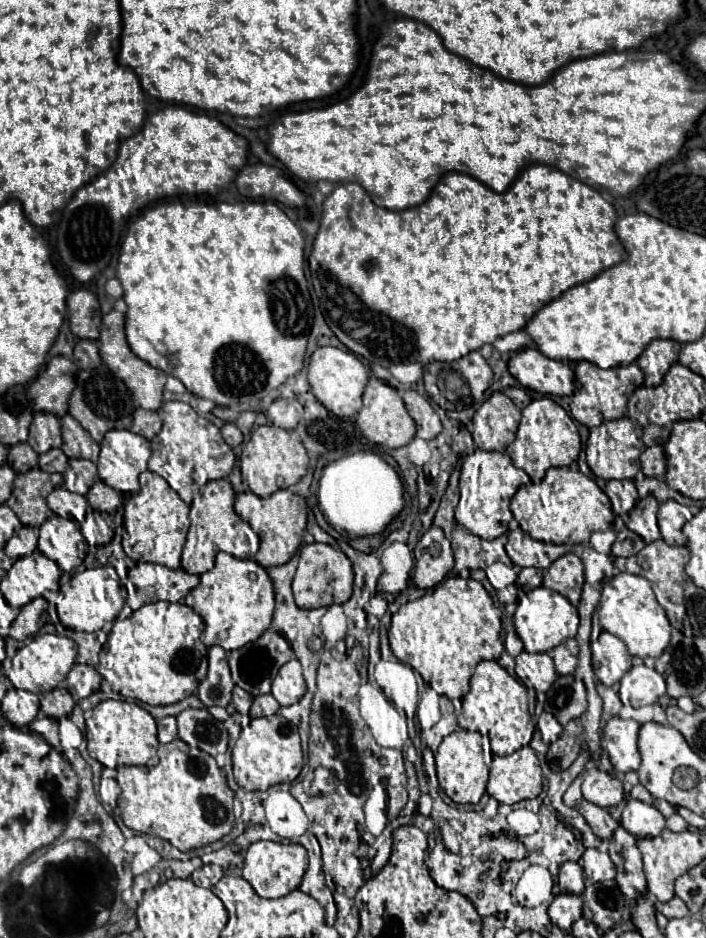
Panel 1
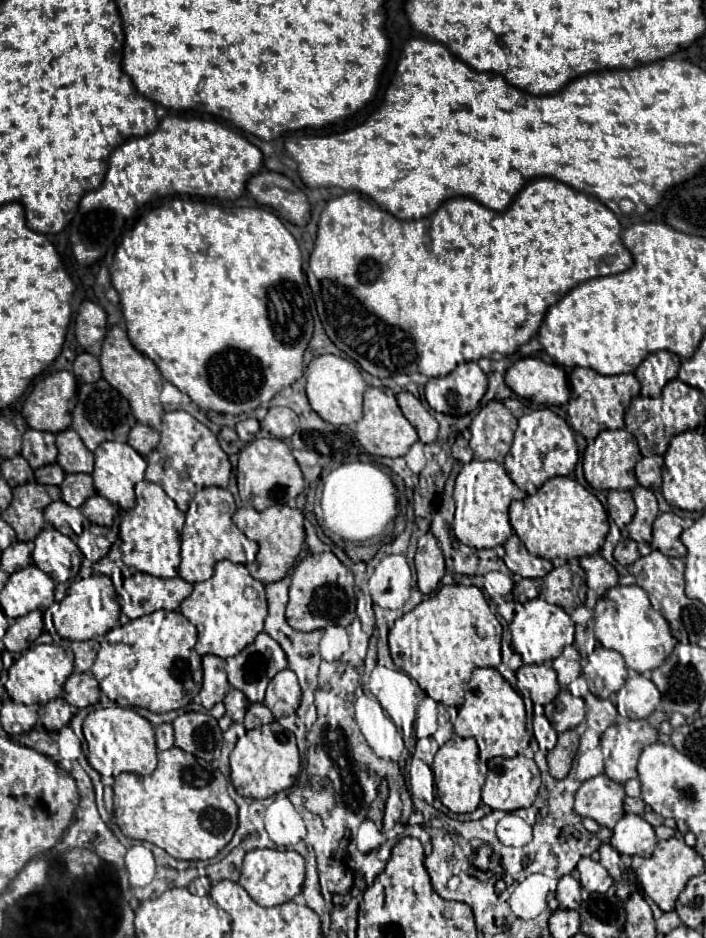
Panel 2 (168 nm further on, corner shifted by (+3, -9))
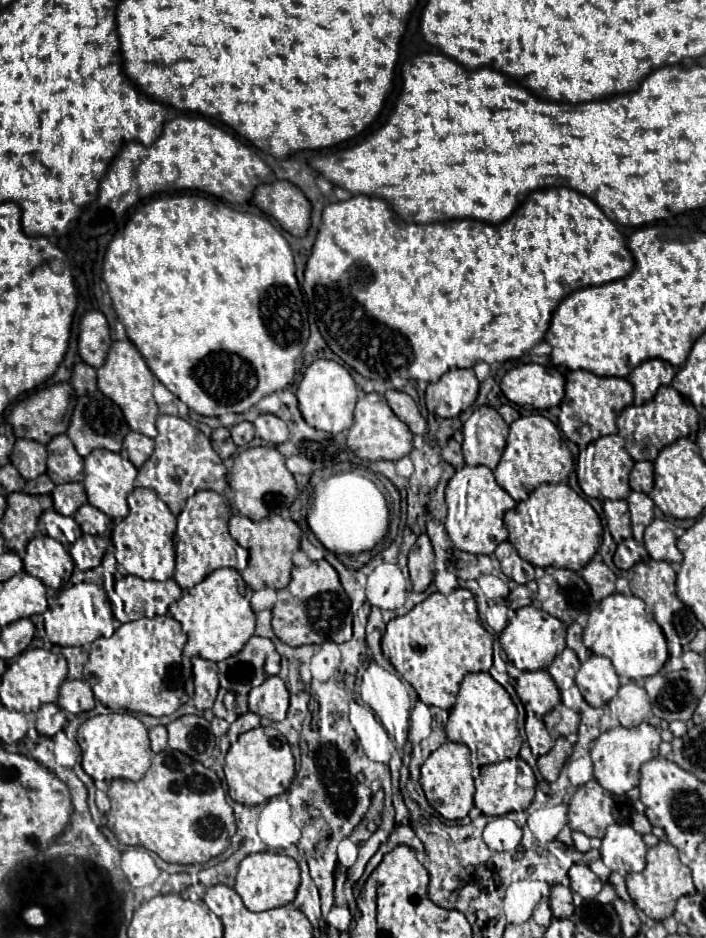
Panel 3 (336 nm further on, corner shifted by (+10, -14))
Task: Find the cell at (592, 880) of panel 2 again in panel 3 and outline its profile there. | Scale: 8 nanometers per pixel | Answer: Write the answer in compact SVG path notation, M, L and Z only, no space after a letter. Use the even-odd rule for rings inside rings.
M574 864L568 872L568 878L572 892L580 894L584 900L592 900L602 890L600 878L586 864Z

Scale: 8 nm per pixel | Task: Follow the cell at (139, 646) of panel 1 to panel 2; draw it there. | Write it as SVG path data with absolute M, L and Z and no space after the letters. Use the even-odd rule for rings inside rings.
M161 609L111 629L101 641L91 673L119 707L143 707L153 713L181 709L201 689L201 657L193 649L195 643L195 627L179 611Z

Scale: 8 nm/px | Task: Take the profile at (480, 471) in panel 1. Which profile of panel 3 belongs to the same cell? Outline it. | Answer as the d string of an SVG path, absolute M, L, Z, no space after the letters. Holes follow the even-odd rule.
M464 466L446 486L446 532L452 544L470 554L492 554L500 542L508 538L504 528L506 510L514 508L512 496L498 486L494 474L486 466Z

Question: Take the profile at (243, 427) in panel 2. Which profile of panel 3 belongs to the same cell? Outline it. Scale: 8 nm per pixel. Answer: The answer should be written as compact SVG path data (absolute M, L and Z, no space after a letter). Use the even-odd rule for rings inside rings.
M240 422L230 428L230 434L232 434L232 440L236 446L246 448L250 444L250 440L254 438L254 426L250 422Z

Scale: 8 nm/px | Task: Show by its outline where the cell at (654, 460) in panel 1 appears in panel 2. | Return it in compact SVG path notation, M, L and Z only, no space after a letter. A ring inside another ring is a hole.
M661 455L643 457L635 467L635 475L637 475L639 485L643 485L647 489L659 489L661 487L661 469L663 469Z

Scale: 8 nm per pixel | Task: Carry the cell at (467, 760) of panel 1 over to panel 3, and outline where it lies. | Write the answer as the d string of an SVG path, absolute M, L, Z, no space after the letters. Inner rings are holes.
M444 742L436 752L430 754L430 758L422 764L420 784L424 788L424 794L432 808L436 808L446 820L458 820L468 816L470 808L474 806L474 776L480 774L478 764L472 764L472 752L466 744L456 742Z

